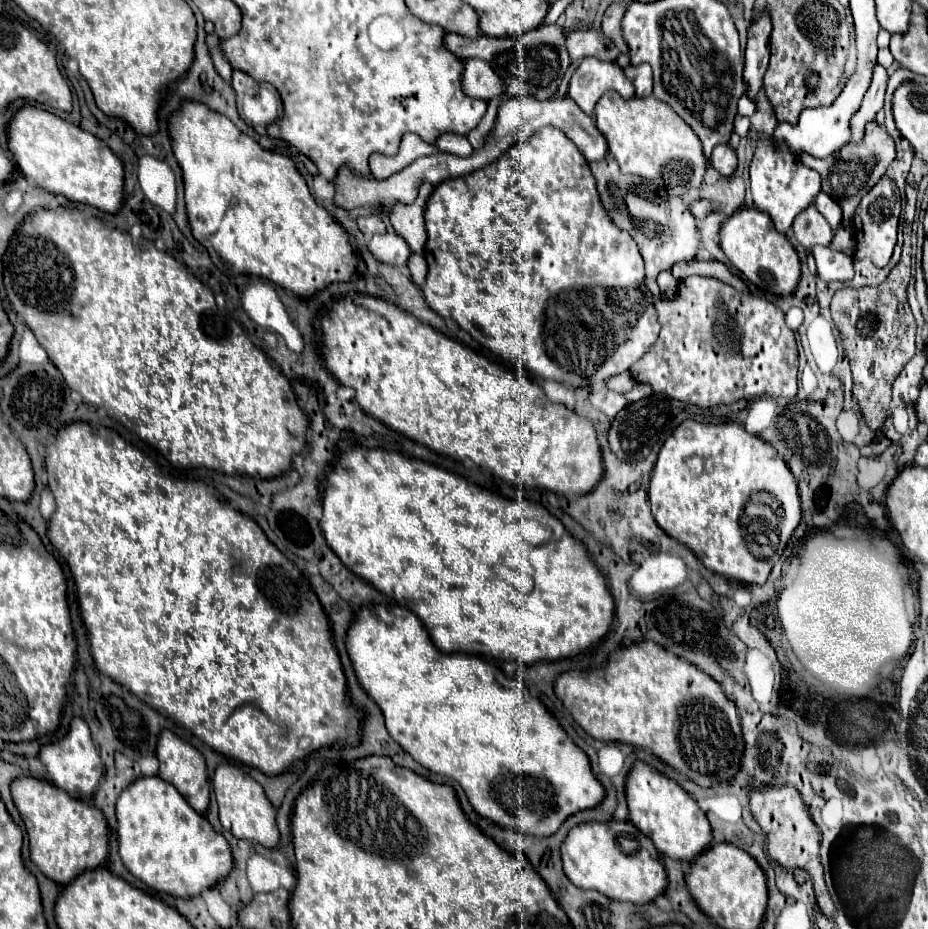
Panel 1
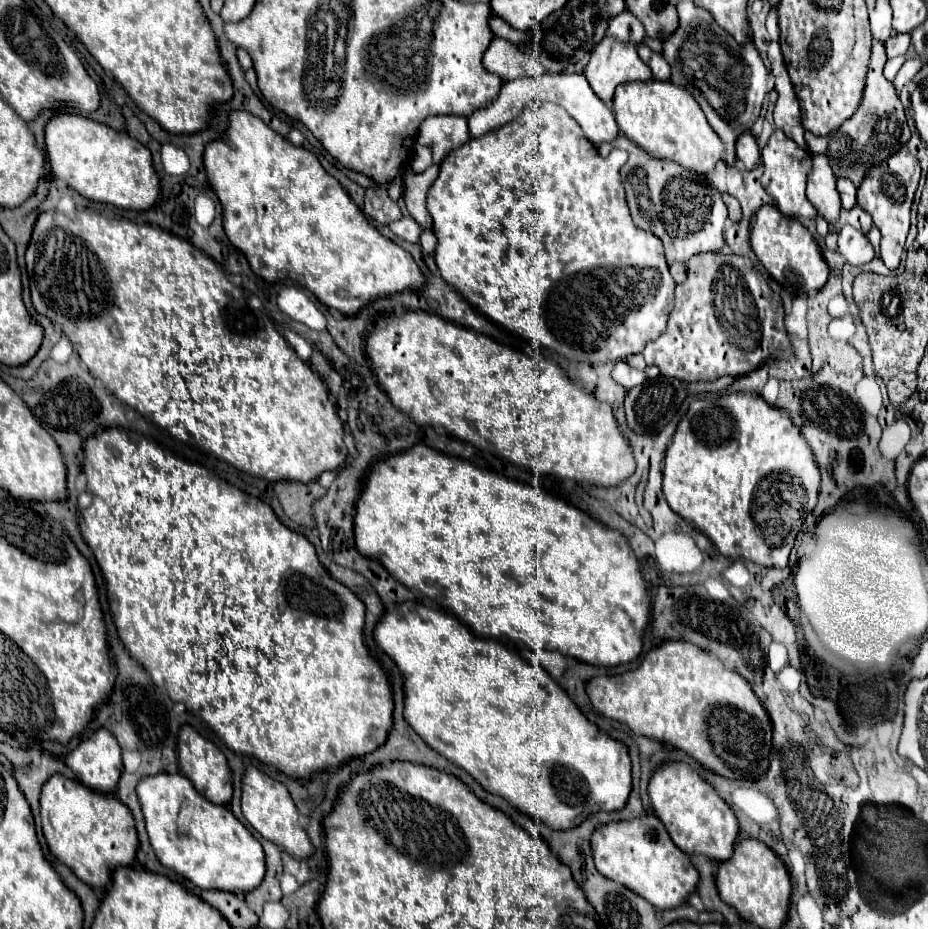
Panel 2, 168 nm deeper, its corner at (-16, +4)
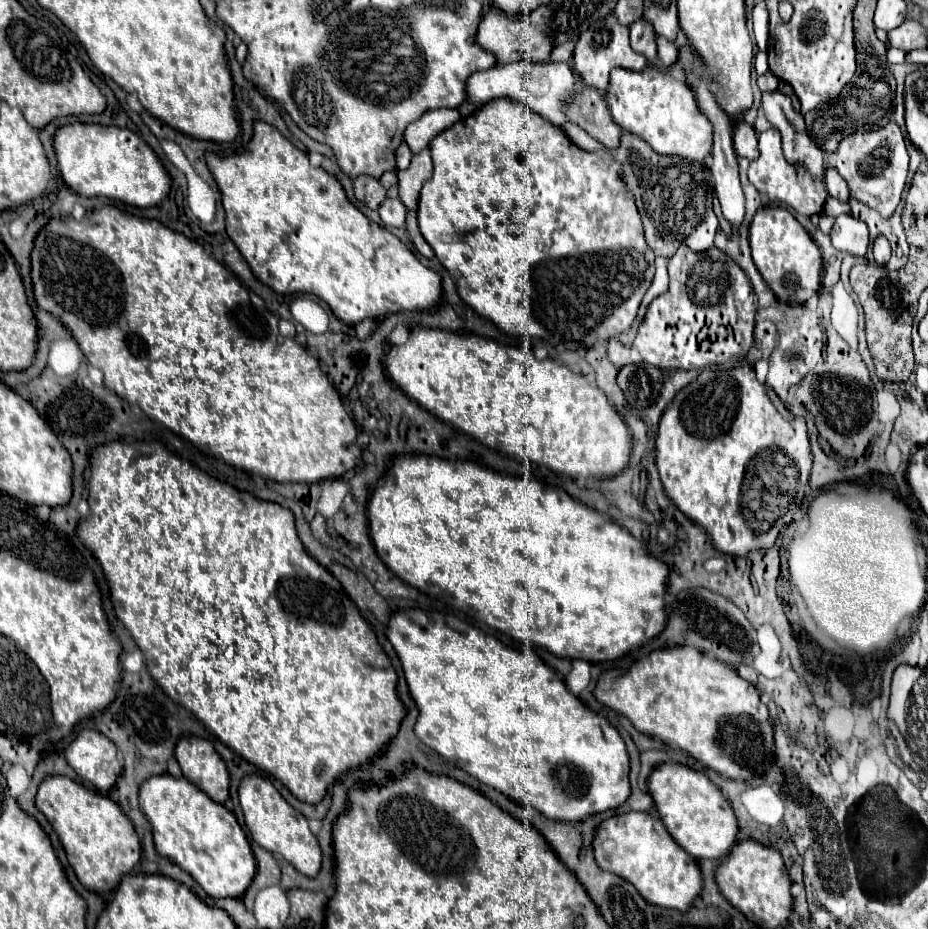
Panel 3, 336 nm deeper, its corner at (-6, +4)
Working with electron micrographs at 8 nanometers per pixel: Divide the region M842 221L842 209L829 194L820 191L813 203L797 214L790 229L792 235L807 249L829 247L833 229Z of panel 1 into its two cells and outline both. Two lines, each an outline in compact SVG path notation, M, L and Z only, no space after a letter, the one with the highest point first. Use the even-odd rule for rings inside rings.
M820 191L813 203L816 205L817 210L820 211L820 214L824 216L824 219L829 222L829 226L835 229L840 225L840 221L842 221L842 209L829 194Z
M809 203L805 210L797 214L790 232L805 249L816 246L829 247L833 236L833 228L814 203Z

